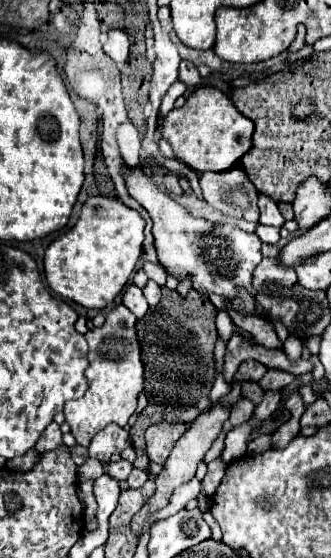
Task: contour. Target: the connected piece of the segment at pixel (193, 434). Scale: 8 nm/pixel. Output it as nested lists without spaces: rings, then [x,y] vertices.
[[[217,402],[211,410],[199,414],[199,416],[191,422],[189,430],[179,438],[177,446],[171,450],[171,456],[169,456],[167,462],[163,464],[163,470],[155,476],[155,484],[157,484],[155,494],[153,494],[151,498],[147,498],[145,504],[143,504],[143,508],[133,516],[131,528],[133,528],[133,534],[135,534],[137,538],[143,536],[143,526],[145,526],[147,518],[169,504],[169,498],[171,498],[173,490],[175,490],[177,486],[181,486],[181,484],[185,484],[185,482],[191,482],[191,480],[195,478],[195,470],[197,470],[199,462],[203,460],[203,456],[205,456],[205,452],[211,448],[211,444],[219,438],[219,434],[221,434],[221,430],[223,430],[223,424],[225,424],[225,422],[229,420],[229,416],[231,416],[231,410],[233,410],[233,404],[231,404],[231,406],[223,406],[223,404]]]

